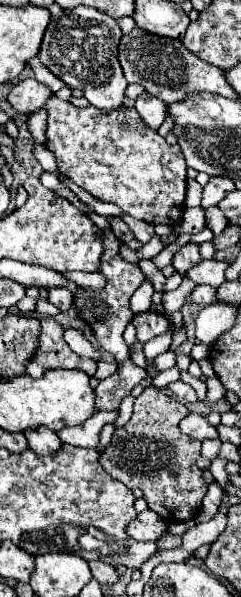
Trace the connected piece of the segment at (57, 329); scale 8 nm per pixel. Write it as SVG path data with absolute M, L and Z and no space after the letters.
M41 319L39 347L35 351L35 359L27 363L27 375L39 379L49 369L79 369L93 377L97 363L93 359L81 357L69 349L63 339L63 327L53 319Z

